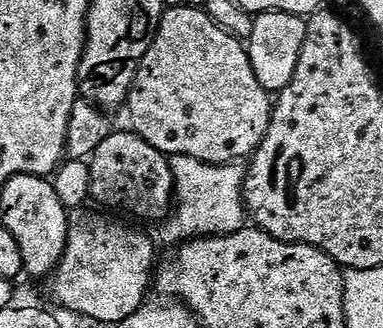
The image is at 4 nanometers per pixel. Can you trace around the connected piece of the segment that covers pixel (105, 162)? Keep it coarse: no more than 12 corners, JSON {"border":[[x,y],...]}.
{"border":[[114,131],[88,161],[91,200],[144,221],[174,205],[169,158]]}

